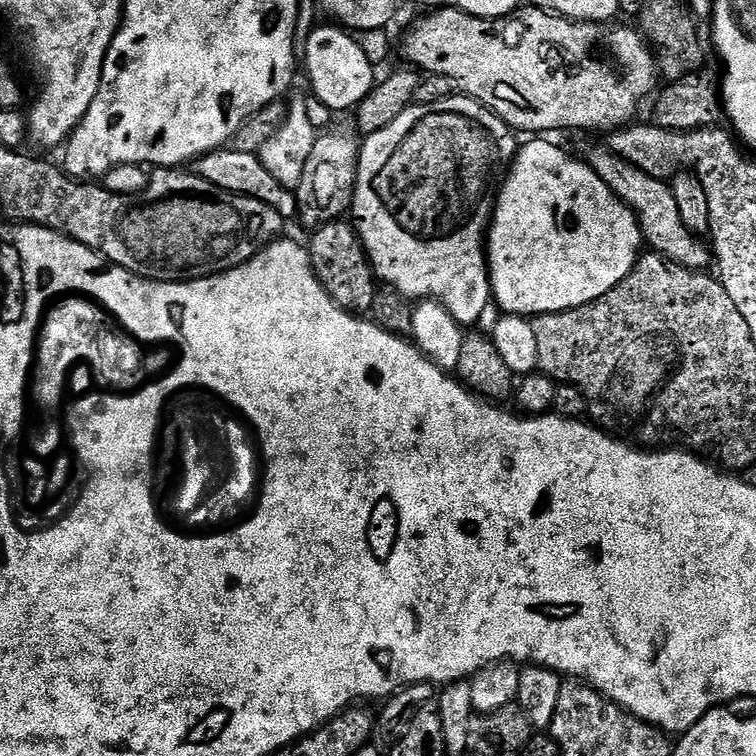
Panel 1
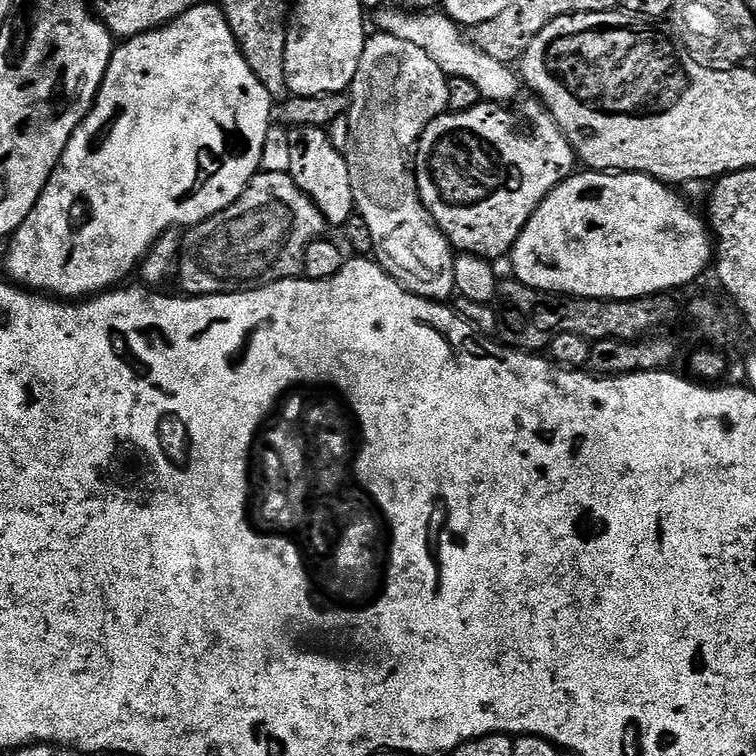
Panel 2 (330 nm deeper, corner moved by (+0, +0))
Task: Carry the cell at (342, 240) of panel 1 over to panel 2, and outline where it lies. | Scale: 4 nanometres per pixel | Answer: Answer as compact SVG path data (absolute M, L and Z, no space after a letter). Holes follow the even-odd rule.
M293 128L290 138L290 170L292 181L314 202L329 225L347 225L352 216L357 215L354 202L354 186L350 186L350 166L345 153L334 150L327 131L323 128Z

